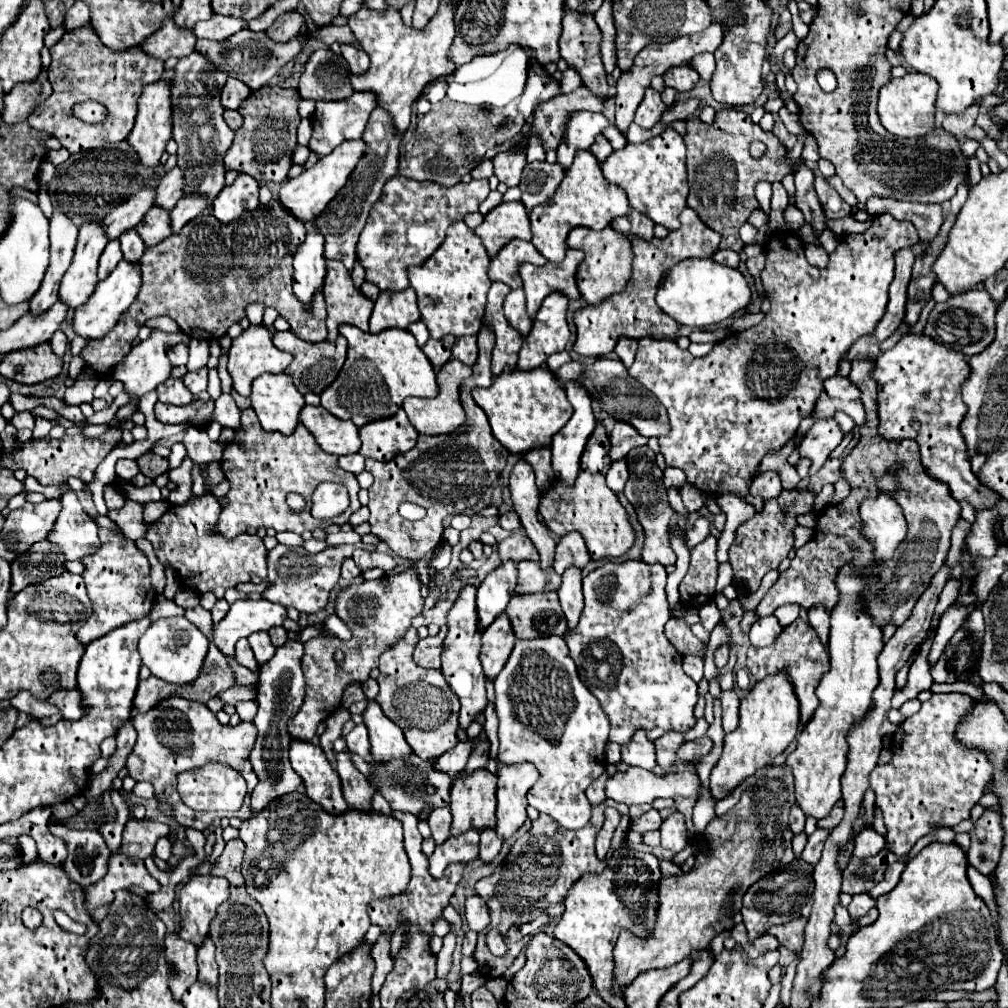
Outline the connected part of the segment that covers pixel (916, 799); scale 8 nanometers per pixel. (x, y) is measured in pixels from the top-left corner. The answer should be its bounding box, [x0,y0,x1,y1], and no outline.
[871,693,995,857]

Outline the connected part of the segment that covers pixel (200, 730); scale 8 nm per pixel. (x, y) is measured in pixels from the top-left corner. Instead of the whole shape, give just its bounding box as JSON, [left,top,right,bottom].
[127,697,257,829]

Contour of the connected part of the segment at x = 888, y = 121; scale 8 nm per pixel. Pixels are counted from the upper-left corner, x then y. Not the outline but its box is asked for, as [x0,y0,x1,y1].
[877,73,937,137]

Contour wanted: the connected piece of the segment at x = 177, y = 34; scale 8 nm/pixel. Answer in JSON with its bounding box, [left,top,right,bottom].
[143,17,197,59]

